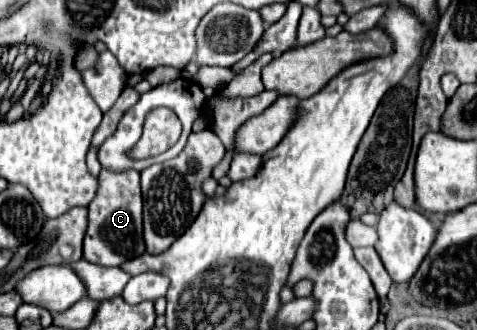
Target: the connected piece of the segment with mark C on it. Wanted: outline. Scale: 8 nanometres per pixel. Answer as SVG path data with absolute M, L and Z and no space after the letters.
M124 170L100 172L100 194L88 206L88 230L84 238L84 260L100 266L122 266L124 262L146 252L142 236L142 194L140 172Z

